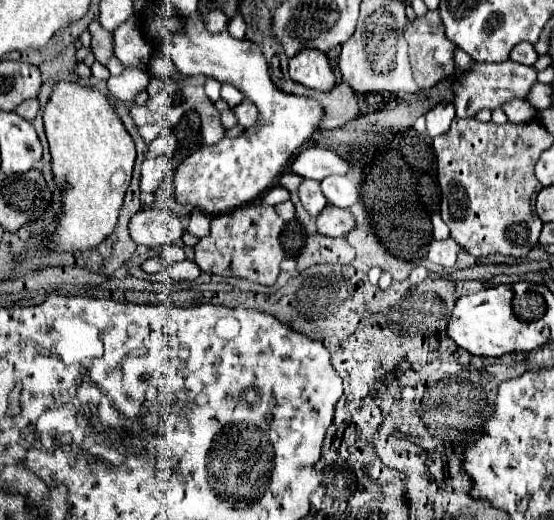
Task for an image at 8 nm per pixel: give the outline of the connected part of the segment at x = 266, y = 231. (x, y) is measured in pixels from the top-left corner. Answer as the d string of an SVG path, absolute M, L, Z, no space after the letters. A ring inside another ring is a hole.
M250 202L242 208L236 208L234 212L212 218L210 234L194 246L194 262L204 272L238 276L250 282L272 286L280 274L280 262L284 260L284 248L280 244L282 228L284 220L274 210L274 206Z

